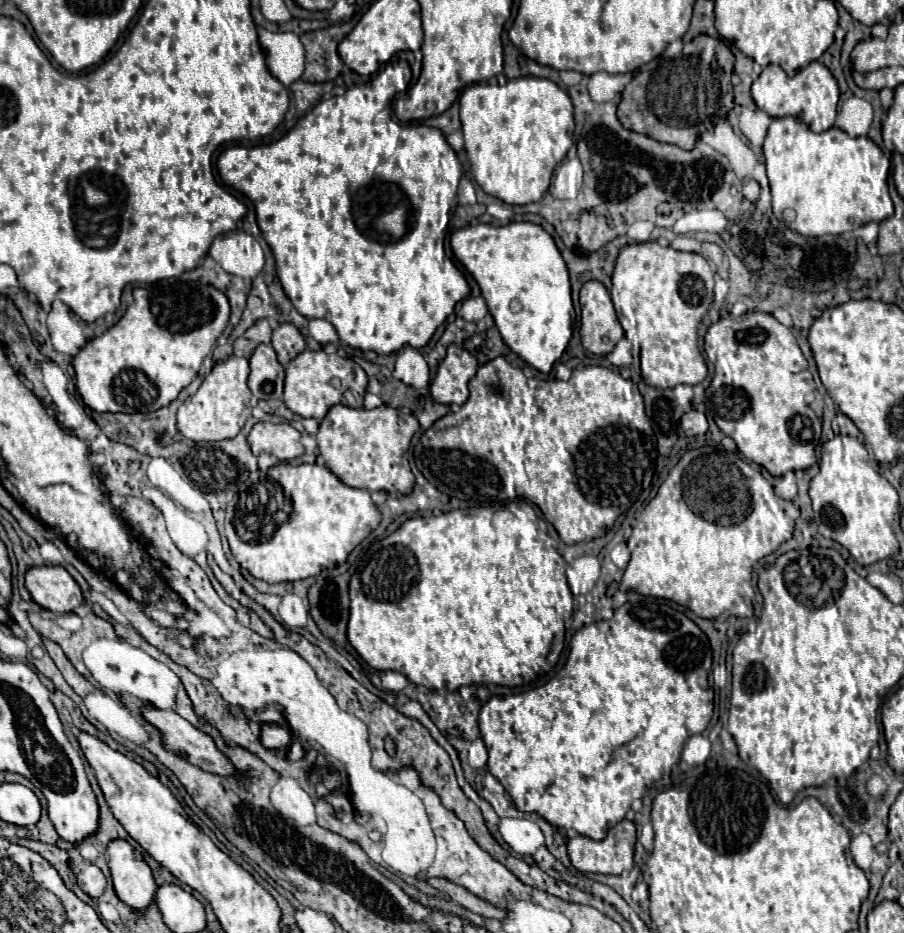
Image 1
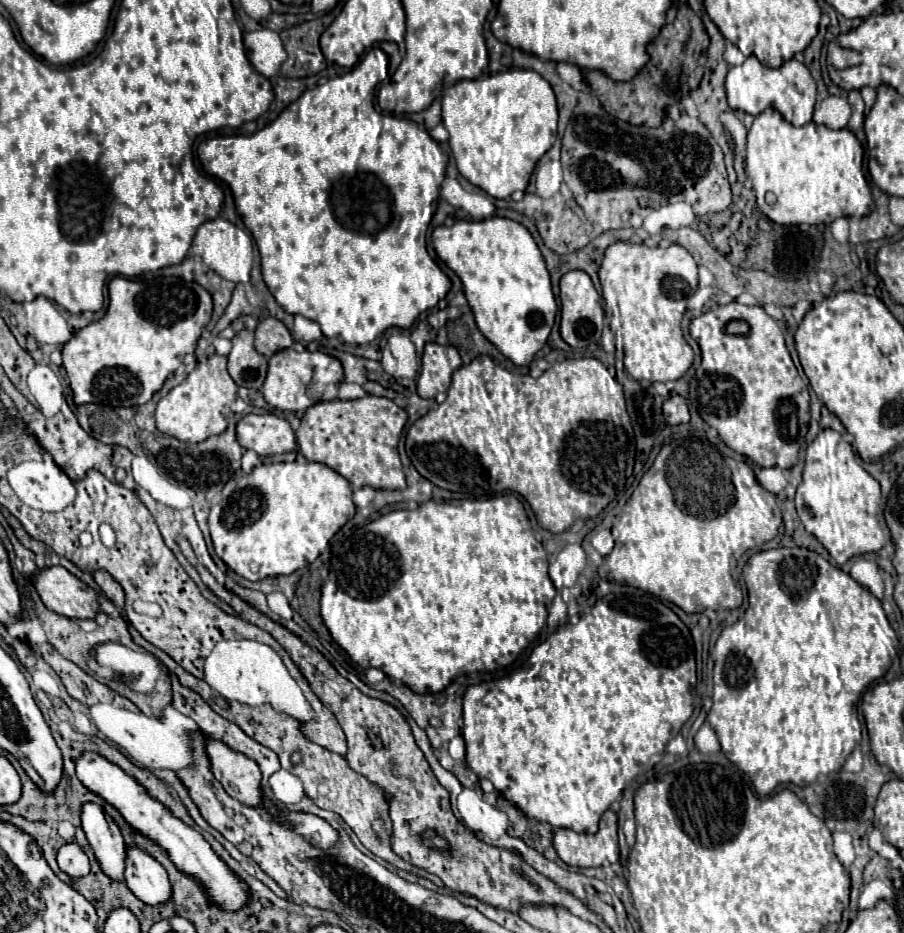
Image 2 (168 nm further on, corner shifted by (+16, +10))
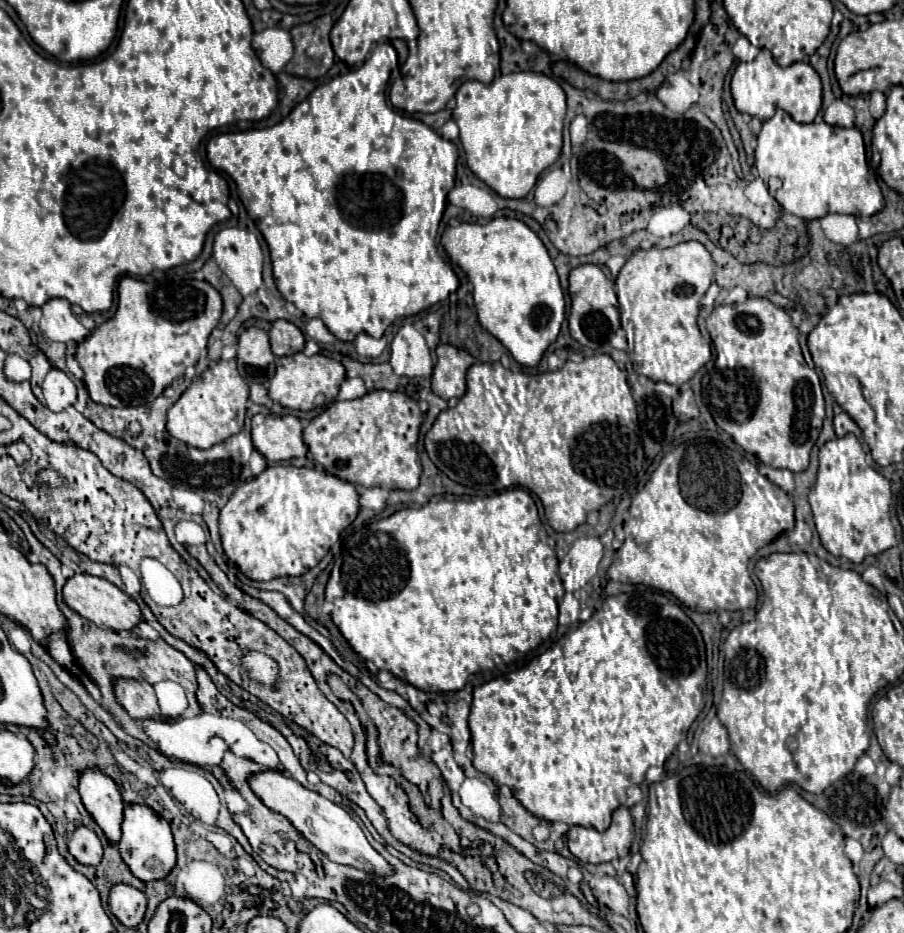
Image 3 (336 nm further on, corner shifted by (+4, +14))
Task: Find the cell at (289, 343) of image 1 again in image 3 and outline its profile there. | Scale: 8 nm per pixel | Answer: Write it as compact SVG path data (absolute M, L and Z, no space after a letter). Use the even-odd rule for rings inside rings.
M276 320L270 328L270 346L276 356L290 356L304 350L304 334L292 322Z

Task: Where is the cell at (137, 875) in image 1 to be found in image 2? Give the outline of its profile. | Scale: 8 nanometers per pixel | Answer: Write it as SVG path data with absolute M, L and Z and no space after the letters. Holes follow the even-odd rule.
M90 802L84 804L82 828L102 872L116 882L124 882L126 844L118 826L110 818L106 818L102 806Z

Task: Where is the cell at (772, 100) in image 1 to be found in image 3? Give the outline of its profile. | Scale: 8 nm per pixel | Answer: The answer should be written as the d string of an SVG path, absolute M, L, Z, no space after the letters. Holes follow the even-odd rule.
M762 48L752 62L740 62L736 66L730 88L736 110L760 120L768 120L776 112L776 108L782 108L796 122L808 124L822 108L822 84L818 72L808 62L796 62L788 68L782 68L774 62L772 54L766 48Z

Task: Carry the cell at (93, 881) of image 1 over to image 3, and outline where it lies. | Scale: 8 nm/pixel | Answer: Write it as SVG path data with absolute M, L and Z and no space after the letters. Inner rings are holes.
M78 826L70 838L70 854L80 862L80 864L90 864L96 866L102 860L102 842L96 836L96 832L88 826Z

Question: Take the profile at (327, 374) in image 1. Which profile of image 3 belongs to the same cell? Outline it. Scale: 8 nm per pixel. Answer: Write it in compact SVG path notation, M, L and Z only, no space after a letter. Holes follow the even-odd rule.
M302 352L298 354L292 354L292 356L284 356L284 358L278 358L276 362L276 374L274 378L270 380L270 388L268 388L268 396L286 406L286 408L292 408L292 410L304 410L304 412L310 412L314 408L314 396L316 394L324 394L326 396L326 402L334 402L336 396L338 396L338 390L340 390L340 384L344 382L346 378L346 372L344 372L344 366L324 354L314 354L314 356L306 356Z

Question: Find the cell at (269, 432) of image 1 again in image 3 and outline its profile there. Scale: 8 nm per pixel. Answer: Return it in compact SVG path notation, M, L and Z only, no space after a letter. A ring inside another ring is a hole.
M292 414L286 416L264 416L252 418L252 442L254 448L268 462L282 462L290 458L306 456L306 444L302 442L300 420Z

